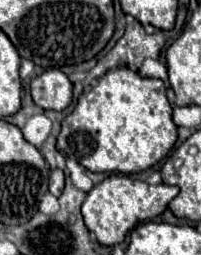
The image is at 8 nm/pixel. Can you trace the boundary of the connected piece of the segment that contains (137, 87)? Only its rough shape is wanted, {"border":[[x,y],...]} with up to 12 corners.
{"border":[[106,71],[56,149],[132,175],[176,143],[160,79]]}

